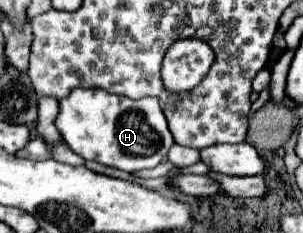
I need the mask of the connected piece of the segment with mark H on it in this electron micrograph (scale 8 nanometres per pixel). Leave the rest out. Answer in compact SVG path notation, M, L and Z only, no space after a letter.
M77 88L59 104L61 110L55 120L57 130L61 132L65 144L85 160L137 172L143 168L155 168L175 144L167 128L167 120L159 108L159 100L153 96L131 100L97 88Z

